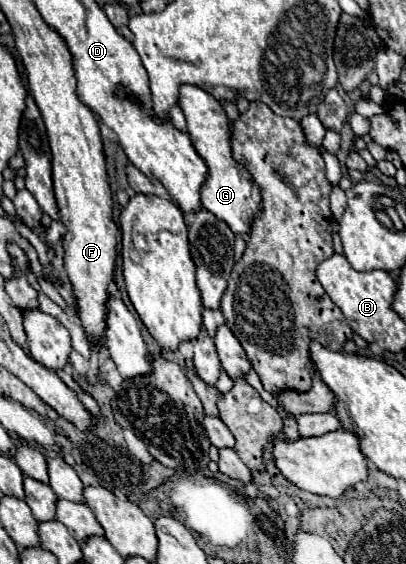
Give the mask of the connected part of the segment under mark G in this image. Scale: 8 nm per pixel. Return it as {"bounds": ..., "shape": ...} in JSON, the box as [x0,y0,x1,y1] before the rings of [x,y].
{"bounds":[179,85,261,233],"shape":[[[181,85],[179,87],[179,107],[185,113],[187,119],[187,133],[191,135],[193,147],[199,153],[199,157],[207,163],[207,179],[201,189],[201,203],[207,211],[211,211],[215,217],[223,219],[233,233],[249,233],[251,221],[255,213],[261,207],[261,195],[257,185],[251,177],[247,177],[245,167],[241,167],[231,157],[231,145],[229,145],[229,117],[223,111],[221,103],[213,99],[207,91],[203,91],[197,85]]]}

